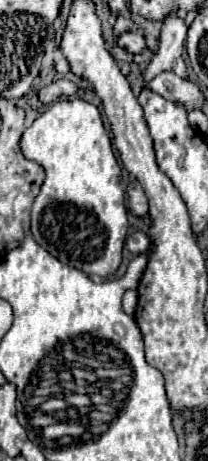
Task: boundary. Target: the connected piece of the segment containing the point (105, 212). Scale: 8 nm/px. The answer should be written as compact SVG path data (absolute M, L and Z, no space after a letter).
M62 99L52 103L24 133L20 141L26 159L40 163L46 171L46 179L32 205L32 235L48 253L62 263L82 269L88 275L108 277L116 273L122 261L128 231L125 191L120 185L120 165L112 151L108 131L102 125L102 117L96 105L84 99Z

